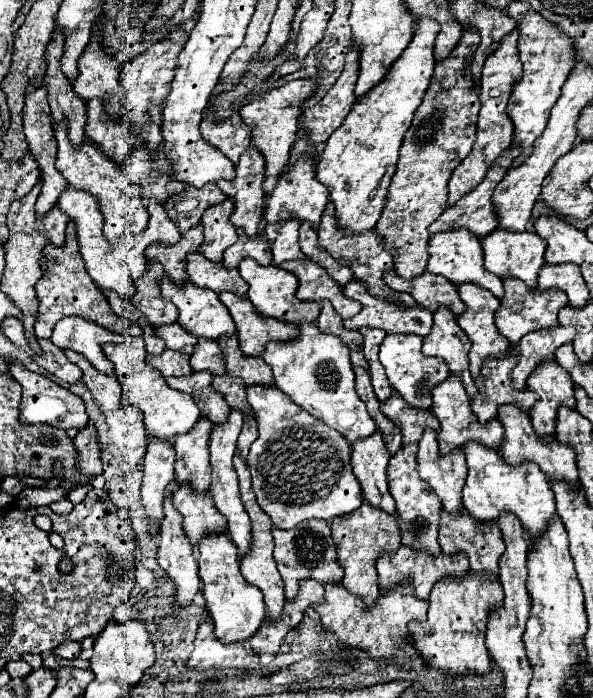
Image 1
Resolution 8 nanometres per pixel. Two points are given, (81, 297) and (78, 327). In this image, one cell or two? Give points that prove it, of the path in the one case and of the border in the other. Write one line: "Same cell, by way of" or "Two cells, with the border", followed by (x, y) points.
Two cells, with the border (51, 339), (55, 324), (61, 318), (72, 315), (82, 316), (87, 320), (94, 320), (97, 324), (113, 332), (118, 332), (127, 338)

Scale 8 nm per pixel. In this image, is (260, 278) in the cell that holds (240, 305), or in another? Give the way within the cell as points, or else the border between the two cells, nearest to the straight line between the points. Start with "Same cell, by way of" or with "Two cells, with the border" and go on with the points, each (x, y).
Two cells, with the border (247, 295), (247, 298), (251, 299), (251, 302), (261, 314), (298, 325)

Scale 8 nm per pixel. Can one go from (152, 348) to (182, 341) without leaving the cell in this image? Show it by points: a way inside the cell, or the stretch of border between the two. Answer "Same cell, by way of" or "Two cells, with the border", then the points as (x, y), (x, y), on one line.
Two cells, with the border (154, 329), (154, 331), (158, 333), (159, 336), (163, 337), (163, 340), (166, 340), (166, 349)

